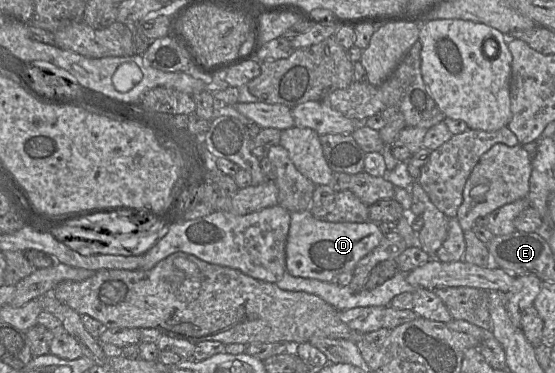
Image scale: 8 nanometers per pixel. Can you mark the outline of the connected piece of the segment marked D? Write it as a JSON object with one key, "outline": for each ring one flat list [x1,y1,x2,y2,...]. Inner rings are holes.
{"outline":[[310,210,292,212,286,242,286,270,294,277,325,282,343,272,353,271,358,261,379,245,384,234,377,223,329,222,315,218]]}

